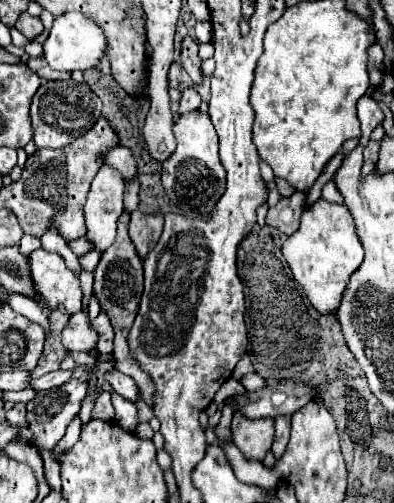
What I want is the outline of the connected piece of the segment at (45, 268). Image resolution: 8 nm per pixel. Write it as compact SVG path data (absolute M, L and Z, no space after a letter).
M38 248L30 254L28 264L34 282L34 294L40 306L48 310L64 306L70 316L82 308L80 282L74 272L66 268L64 260L58 254Z

